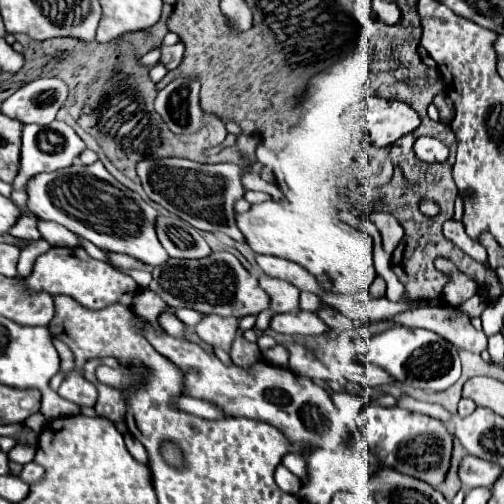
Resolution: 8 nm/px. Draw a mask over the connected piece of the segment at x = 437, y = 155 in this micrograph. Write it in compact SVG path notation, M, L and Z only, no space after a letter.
M419 138L413 148L415 148L415 154L427 163L445 162L449 156L449 148L437 138Z

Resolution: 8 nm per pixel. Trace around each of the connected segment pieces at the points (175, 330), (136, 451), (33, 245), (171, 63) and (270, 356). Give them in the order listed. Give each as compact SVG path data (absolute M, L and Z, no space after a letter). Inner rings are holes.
M163 314L163 318L159 318L159 324L161 328L171 334L171 336L177 336L177 338L185 338L185 324L179 322L179 318L175 314Z
M125 434L125 444L127 444L127 450L131 452L131 456L137 460L137 462L145 462L145 460L149 460L147 458L147 452L145 452L145 448L131 436L131 434Z
M43 238L37 241L30 241L29 244L21 250L17 265L18 275L27 277L32 271L36 258L50 248L50 244Z
M175 44L175 46L165 46L161 50L161 60L165 64L167 70L175 70L179 68L181 60L183 60L183 44Z
M275 344L273 348L269 348L269 350L265 350L265 352L263 352L263 358L265 358L267 362L275 364L275 366L283 366L283 368L287 368L289 352L287 352L281 344Z

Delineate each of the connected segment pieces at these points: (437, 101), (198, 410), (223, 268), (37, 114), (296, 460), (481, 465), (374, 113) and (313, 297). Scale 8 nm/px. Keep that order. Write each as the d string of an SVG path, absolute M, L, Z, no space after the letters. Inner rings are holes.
M441 92L441 94L437 94L437 96L433 98L433 104L439 108L439 120L441 120L443 124L449 124L451 118L455 116L455 106L453 106L453 102Z
M181 396L173 402L173 406L177 410L183 410L187 414L193 414L193 416L199 416L199 418L207 418L207 420L213 420L213 418L221 418L221 412L215 410L213 404L207 404L203 400L195 400L195 398L189 398L189 396Z
M213 252L201 260L171 258L167 264L153 268L149 290L159 294L171 308L191 308L201 314L243 318L249 314L257 316L269 308L269 296L259 286L257 278L253 278L229 252Z
M39 78L19 88L9 96L1 112L9 118L19 120L21 124L41 124L47 126L55 120L57 110L67 98L67 84L59 78Z
M287 454L283 458L283 466L287 470L291 470L301 482L305 480L305 476L307 476L307 462L303 462L303 458L299 458L297 454Z
M465 456L461 470L459 470L459 476L461 476L463 486L471 490L471 488L477 488L477 486L491 488L497 482L501 472L503 472L503 468L495 466L495 462L479 460L475 456Z
M369 96L365 100L365 134L375 146L389 146L419 126L419 114L399 100Z
M301 292L301 310L305 312L317 312L323 306L323 300L317 294Z

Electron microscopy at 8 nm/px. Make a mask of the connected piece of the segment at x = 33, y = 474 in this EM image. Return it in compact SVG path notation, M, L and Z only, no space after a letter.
M29 462L29 464L23 466L23 472L19 474L19 478L25 480L27 484L33 484L33 482L39 482L39 480L43 478L43 474L45 474L43 466L39 466L39 464L35 464L35 462Z

